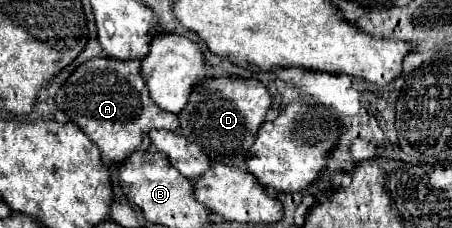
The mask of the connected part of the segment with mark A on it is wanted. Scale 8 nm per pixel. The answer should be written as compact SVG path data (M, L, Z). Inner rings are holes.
M106 57L86 61L60 89L56 105L90 137L90 141L98 145L102 155L114 165L126 161L134 151L148 151L150 131L178 131L180 125L174 113L158 109L154 101L150 103L148 87L140 73L138 61L112 61Z

